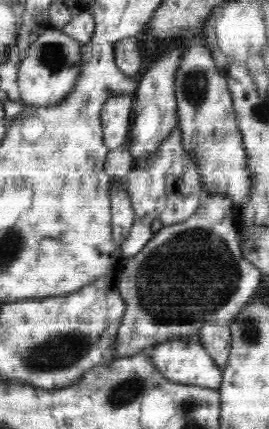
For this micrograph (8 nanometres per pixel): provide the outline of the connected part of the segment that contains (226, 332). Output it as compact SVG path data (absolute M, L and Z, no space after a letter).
M207 322L201 328L197 341L204 345L204 348L212 355L218 367L223 370L231 351L230 327Z

